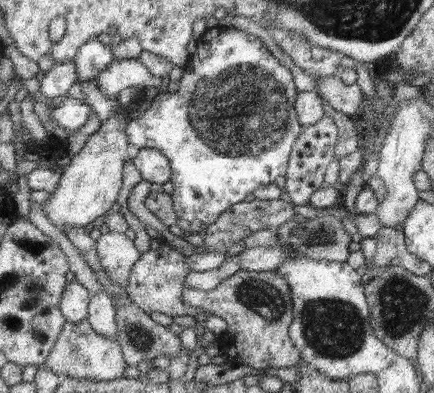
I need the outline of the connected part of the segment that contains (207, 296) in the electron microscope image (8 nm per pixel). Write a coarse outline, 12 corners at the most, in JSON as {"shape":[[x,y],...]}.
{"shape":[[239,269],[184,303],[227,323],[233,364],[300,364],[291,289],[279,272]]}

